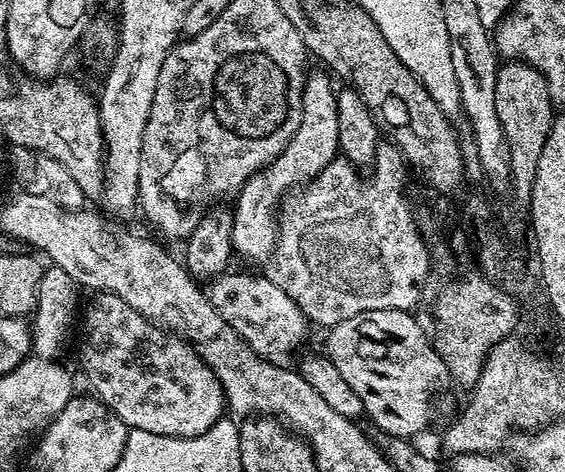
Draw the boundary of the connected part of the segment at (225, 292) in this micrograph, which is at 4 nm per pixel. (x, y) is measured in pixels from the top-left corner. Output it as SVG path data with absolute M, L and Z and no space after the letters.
M224 272L218 274L216 278L208 283L207 293L209 303L215 308L215 312L219 312L219 316L223 316L223 320L227 320L227 324L231 324L233 331L235 331L260 358L276 366L292 367L294 365L293 353L304 344L305 333L311 330L309 319L306 318L305 313L295 304L295 300L291 300L291 296L287 296L287 292L283 292L283 288L279 288L279 284L275 284L267 276L261 275L260 278L257 274L233 273L234 272Z

